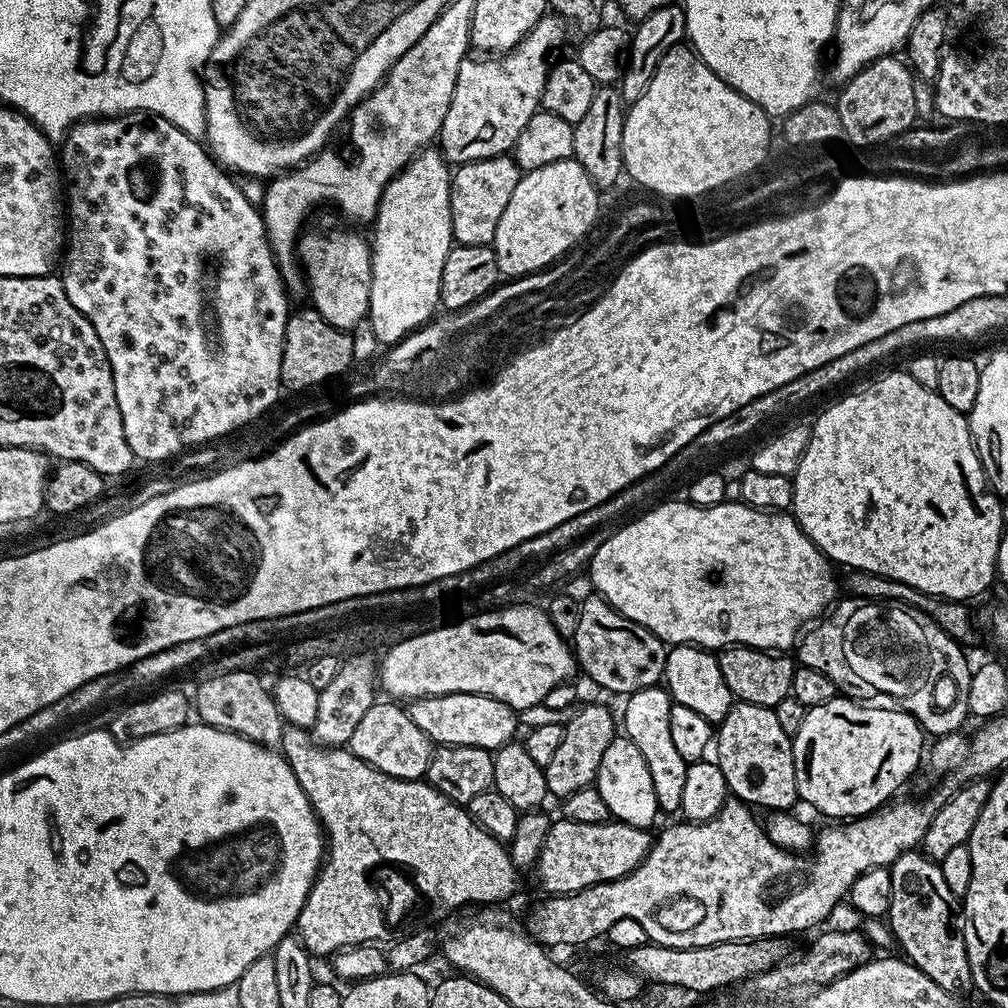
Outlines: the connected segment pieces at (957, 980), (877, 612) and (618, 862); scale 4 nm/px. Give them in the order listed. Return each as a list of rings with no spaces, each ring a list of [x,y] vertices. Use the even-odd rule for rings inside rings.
[[[913,850],[902,853],[890,866],[894,894],[886,923],[891,928],[895,943],[905,957],[911,960],[926,978],[934,978],[942,990],[950,995],[963,998],[973,991],[972,971],[966,954],[962,904],[946,886],[942,870],[937,861],[925,856],[923,851]]]
[[[841,599],[823,619],[813,623],[799,637],[799,663],[810,670],[818,670],[818,674],[826,674],[826,678],[834,682],[841,697],[857,702],[876,702],[879,701],[876,700],[879,696],[885,696],[888,699],[885,701],[891,702],[902,712],[909,712],[929,737],[939,738],[959,733],[964,719],[969,719],[970,716],[968,695],[973,673],[973,669],[968,668],[963,650],[960,649],[963,647],[951,636],[947,636],[925,612],[913,608],[911,604],[847,599]]]
[[[560,818],[548,831],[546,842],[536,859],[534,872],[540,875],[545,893],[563,894],[586,890],[595,884],[617,880],[633,872],[644,861],[644,855],[652,847],[653,839],[651,831],[629,824],[587,824]]]

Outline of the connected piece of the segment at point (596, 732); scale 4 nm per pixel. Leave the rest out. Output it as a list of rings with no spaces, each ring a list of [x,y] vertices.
[[[588,704],[585,708],[579,708],[566,720],[562,742],[550,757],[548,765],[543,768],[546,786],[553,797],[563,798],[574,794],[576,790],[593,787],[598,766],[602,766],[602,754],[606,754],[606,746],[610,746],[610,742],[618,735],[617,717],[616,720],[612,717],[612,712],[606,705]]]

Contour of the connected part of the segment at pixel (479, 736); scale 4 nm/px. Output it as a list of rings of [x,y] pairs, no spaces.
[[[455,692],[445,696],[421,696],[407,705],[410,718],[426,734],[433,745],[478,746],[495,750],[513,741],[516,732],[517,709],[489,696]]]

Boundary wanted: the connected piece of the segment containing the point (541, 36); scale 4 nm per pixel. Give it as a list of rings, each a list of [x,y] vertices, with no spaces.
[[[545,14],[545,16],[540,19],[539,22],[530,29],[530,31],[528,31],[528,35],[525,36],[524,40],[515,44],[509,52],[503,53],[503,55],[488,54],[483,58],[476,58],[480,60],[466,58],[460,63],[458,66],[458,82],[454,86],[454,94],[452,95],[452,101],[450,102],[450,110],[446,110],[446,118],[442,122],[442,126],[440,127],[440,135],[438,137],[439,151],[442,153],[445,161],[447,161],[449,165],[459,166],[462,164],[469,164],[475,160],[494,158],[495,156],[502,156],[511,153],[513,149],[515,149],[518,134],[522,134],[522,126],[526,126],[526,122],[530,122],[532,115],[534,115],[534,113],[540,108],[540,94],[544,89],[544,82],[548,77],[548,70],[550,67],[550,59],[548,60],[548,55],[550,55],[551,52],[563,42],[564,31],[566,31],[566,25],[559,16],[555,14]]]

